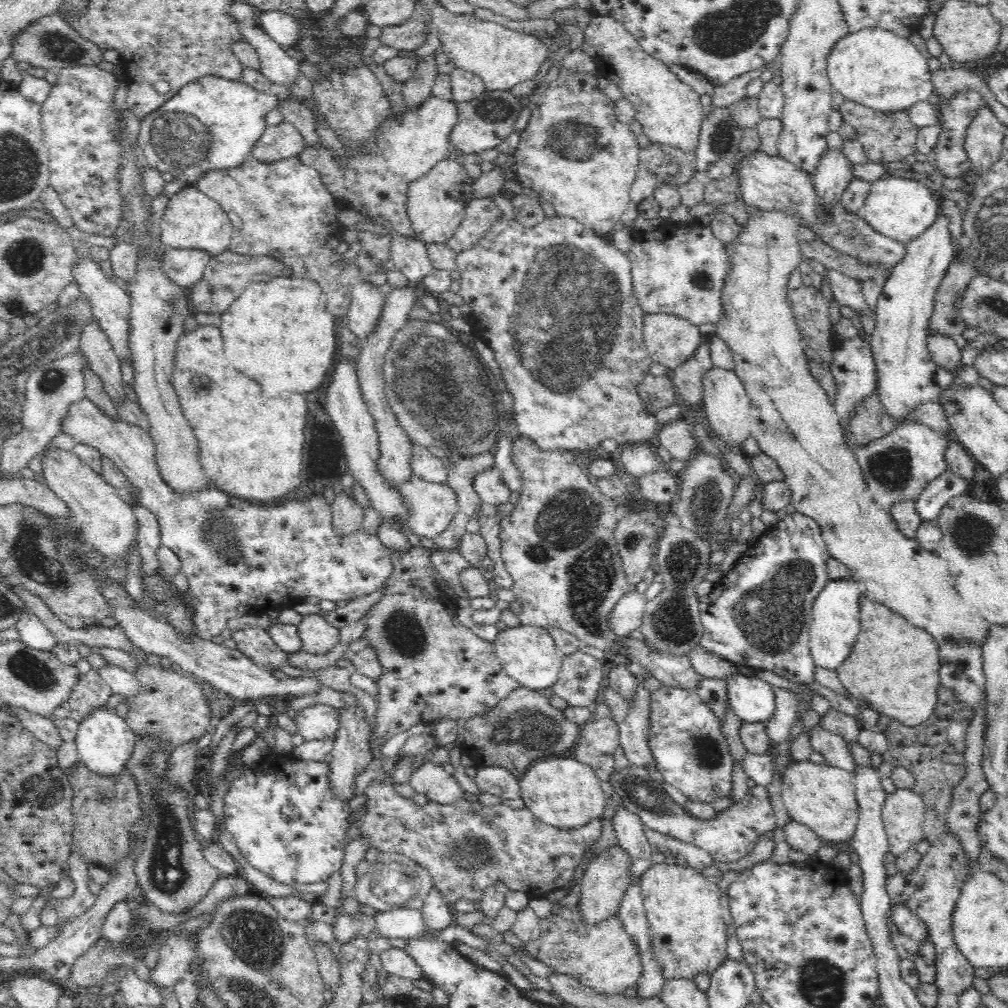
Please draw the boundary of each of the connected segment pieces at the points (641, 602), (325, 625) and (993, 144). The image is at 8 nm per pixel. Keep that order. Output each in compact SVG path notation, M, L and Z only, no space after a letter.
M629 590L616 603L609 619L614 634L617 634L621 640L642 626L647 602L648 599L644 593Z
M321 613L304 615L297 629L302 651L306 653L326 654L333 651L340 640L340 630L330 625Z
M984 101L980 110L976 110L974 120L966 128L964 149L973 164L972 173L984 172L999 161L1002 140L1007 126L996 117L990 105Z

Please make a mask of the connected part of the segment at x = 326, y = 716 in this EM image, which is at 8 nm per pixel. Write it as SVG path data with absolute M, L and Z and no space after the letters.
M326 704L302 708L292 719L306 742L334 737L340 727L339 712Z

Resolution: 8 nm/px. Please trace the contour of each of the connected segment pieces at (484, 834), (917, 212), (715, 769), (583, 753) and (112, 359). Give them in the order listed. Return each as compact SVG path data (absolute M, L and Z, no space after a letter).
M378 778L365 793L368 797L368 812L361 821L361 836L370 842L372 848L378 848L381 852L400 852L421 864L432 875L433 886L443 892L452 908L460 898L473 903L475 900L480 901L483 892L496 880L504 882L509 890L525 892L531 899L544 898L548 893L564 888L586 852L598 842L603 827L602 818L594 818L574 829L559 829L533 817L528 808L514 810L502 803L484 806L478 801L468 802L464 798L450 805L428 802L420 808L412 798L400 796L392 785L380 783Z
M887 176L885 179L872 182L867 200L859 213L876 232L907 245L935 222L940 208L940 198L936 197L924 183Z
M664 685L652 692L650 711L648 745L663 780L678 788L691 802L714 804L716 799L729 796L732 790L734 759L722 735L722 725L707 704L693 690Z
M592 719L582 726L580 739L571 747L570 756L591 766L600 781L608 781L614 772L614 752L619 745L619 725L614 720Z
M96 318L82 328L78 346L89 367L101 378L112 400L115 403L120 402L125 396L120 359Z

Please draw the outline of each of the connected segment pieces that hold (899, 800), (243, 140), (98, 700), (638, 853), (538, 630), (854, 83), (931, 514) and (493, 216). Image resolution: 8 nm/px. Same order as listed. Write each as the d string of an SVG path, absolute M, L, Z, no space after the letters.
M896 790L888 795L882 817L889 840L889 854L897 858L925 838L926 812L922 798L913 790Z
M208 75L183 86L157 111L142 122L137 144L143 151L144 163L194 183L207 171L240 166L264 132L264 115L280 106L275 94L265 94L244 81L232 81Z
M92 667L87 674L80 676L79 684L76 684L67 701L69 718L80 723L92 710L106 705L112 695L111 687L100 677L100 670Z
M621 806L617 808L613 819L616 829L617 844L630 857L630 886L635 883L635 878L640 878L653 864L654 846L646 839L642 831L643 822L640 818Z
M522 624L506 627L499 631L493 645L501 668L521 687L537 691L551 688L558 681L565 654L558 650L549 629Z
M880 28L864 29L844 35L844 38L840 38L830 51L827 60L827 71L830 84L844 98L882 112L909 109L917 102L932 101L934 99L935 86L928 69L928 60L907 38L902 38L889 30Z
M946 471L929 482L916 502L917 511L924 521L936 521L942 509L953 498L966 494L968 480Z
M497 195L475 198L468 204L468 210L466 210L462 226L446 242L446 246L457 254L464 254L466 250L472 250L474 246L478 246L494 224L502 222L504 215L495 204L494 196Z

